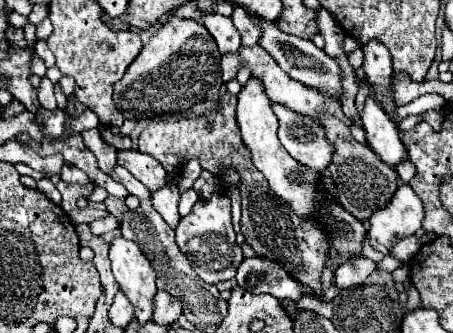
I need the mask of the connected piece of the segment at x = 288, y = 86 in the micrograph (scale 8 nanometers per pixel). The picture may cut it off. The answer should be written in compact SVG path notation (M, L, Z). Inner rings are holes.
M254 45L254 47L242 47L238 53L234 55L222 55L222 61L220 61L220 69L222 69L222 79L224 81L230 81L230 79L236 79L236 73L238 73L238 65L246 65L252 75L256 79L260 79L266 87L266 95L270 97L270 101L274 103L280 103L296 113L302 113L302 115L308 115L312 119L318 119L320 113L328 113L328 115L334 115L338 119L342 119L344 123L350 125L350 121L344 117L342 109L340 109L340 103L338 99L330 99L330 97L324 97L320 91L316 89L310 89L310 87L304 87L302 83L294 81L294 79L288 79L288 75L284 75L284 71L278 67L278 63L260 47L260 45Z

